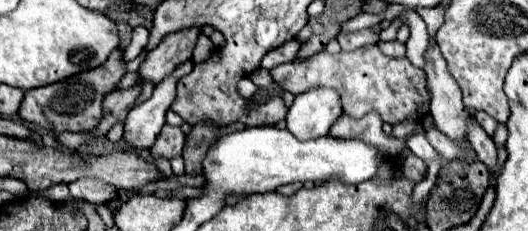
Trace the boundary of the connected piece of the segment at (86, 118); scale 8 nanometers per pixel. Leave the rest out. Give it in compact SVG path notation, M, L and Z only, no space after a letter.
M114 50L110 54L108 62L96 70L88 70L88 72L82 72L68 80L48 84L42 88L26 90L18 116L26 122L38 124L40 128L46 128L52 132L88 132L88 130L92 130L102 118L102 98L108 92L112 92L114 84L126 74L124 66L120 62L120 56L122 56L122 52Z

